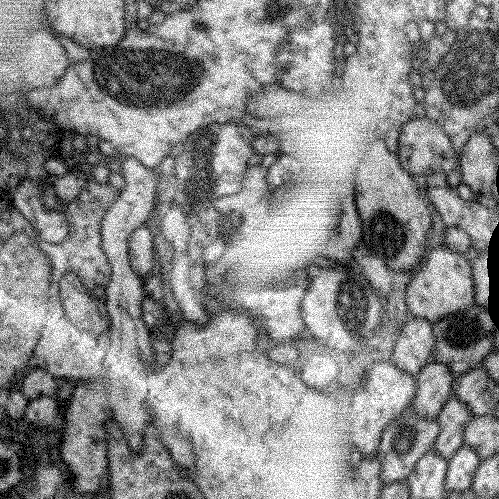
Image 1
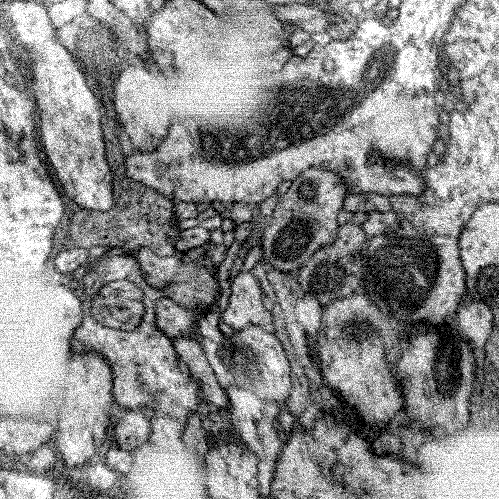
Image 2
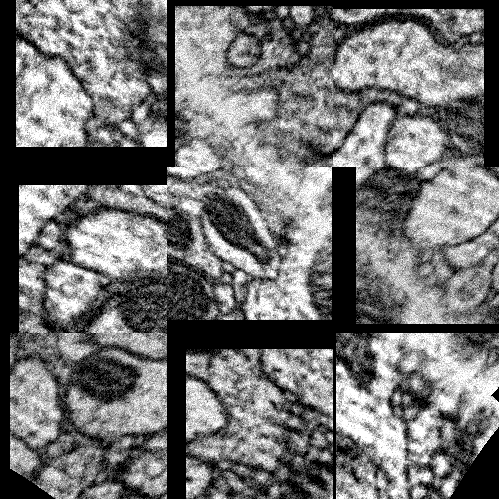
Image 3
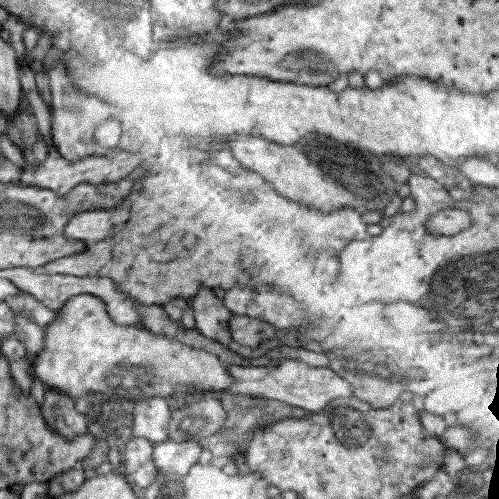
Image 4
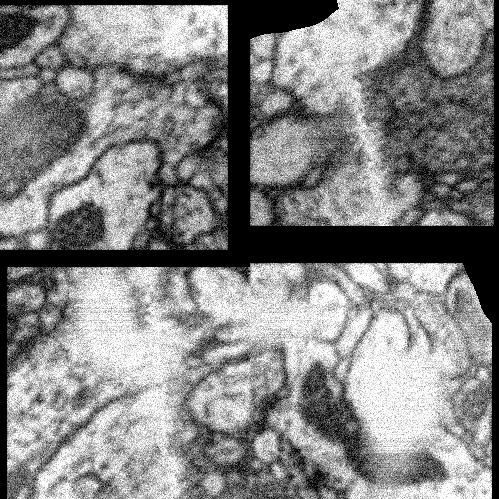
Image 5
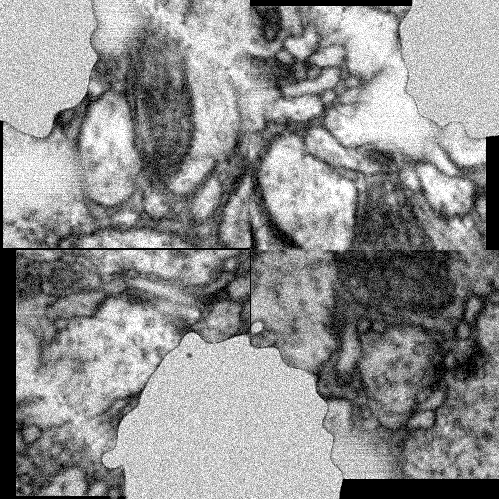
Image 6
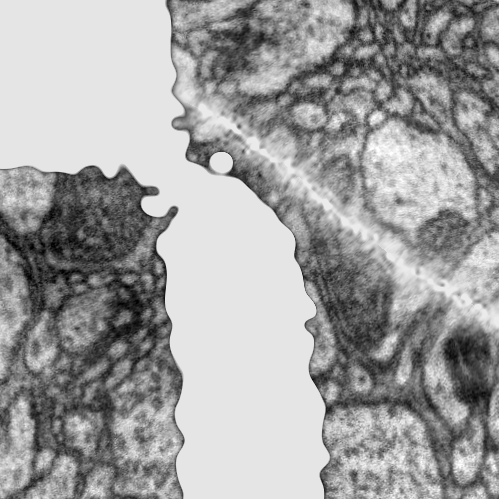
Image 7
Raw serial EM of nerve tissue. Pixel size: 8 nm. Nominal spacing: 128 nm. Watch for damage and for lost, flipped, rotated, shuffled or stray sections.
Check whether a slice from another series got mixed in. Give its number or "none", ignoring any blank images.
4

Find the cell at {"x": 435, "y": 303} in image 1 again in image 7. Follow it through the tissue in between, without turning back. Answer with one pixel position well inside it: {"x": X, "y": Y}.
{"x": 486, "y": 268}

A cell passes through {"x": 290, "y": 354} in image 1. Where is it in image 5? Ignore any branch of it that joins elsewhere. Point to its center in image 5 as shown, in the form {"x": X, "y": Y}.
{"x": 182, "y": 432}

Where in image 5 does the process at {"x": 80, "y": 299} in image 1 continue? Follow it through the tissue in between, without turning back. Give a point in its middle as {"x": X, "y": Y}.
{"x": 451, "y": 124}

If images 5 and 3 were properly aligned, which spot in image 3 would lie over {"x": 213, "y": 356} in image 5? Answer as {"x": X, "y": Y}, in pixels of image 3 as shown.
{"x": 130, "y": 193}

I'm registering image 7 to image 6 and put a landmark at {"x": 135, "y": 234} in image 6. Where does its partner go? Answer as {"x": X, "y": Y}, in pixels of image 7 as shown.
{"x": 345, "y": 399}

